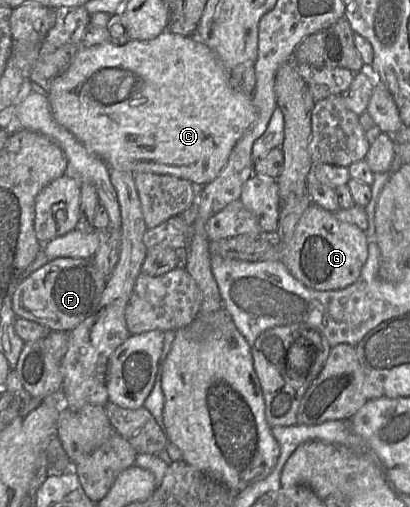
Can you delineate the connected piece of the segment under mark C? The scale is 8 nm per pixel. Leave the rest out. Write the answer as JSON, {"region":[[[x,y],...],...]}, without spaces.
{"region":[[[169,30],[151,40],[129,40],[123,45],[105,42],[80,48],[68,69],[52,84],[47,96],[56,122],[70,131],[92,154],[100,157],[109,169],[127,171],[133,175],[138,173],[170,175],[202,186],[217,178],[233,148],[256,119],[252,96],[232,87],[230,70],[223,65],[217,55],[196,36],[184,36]]]}

